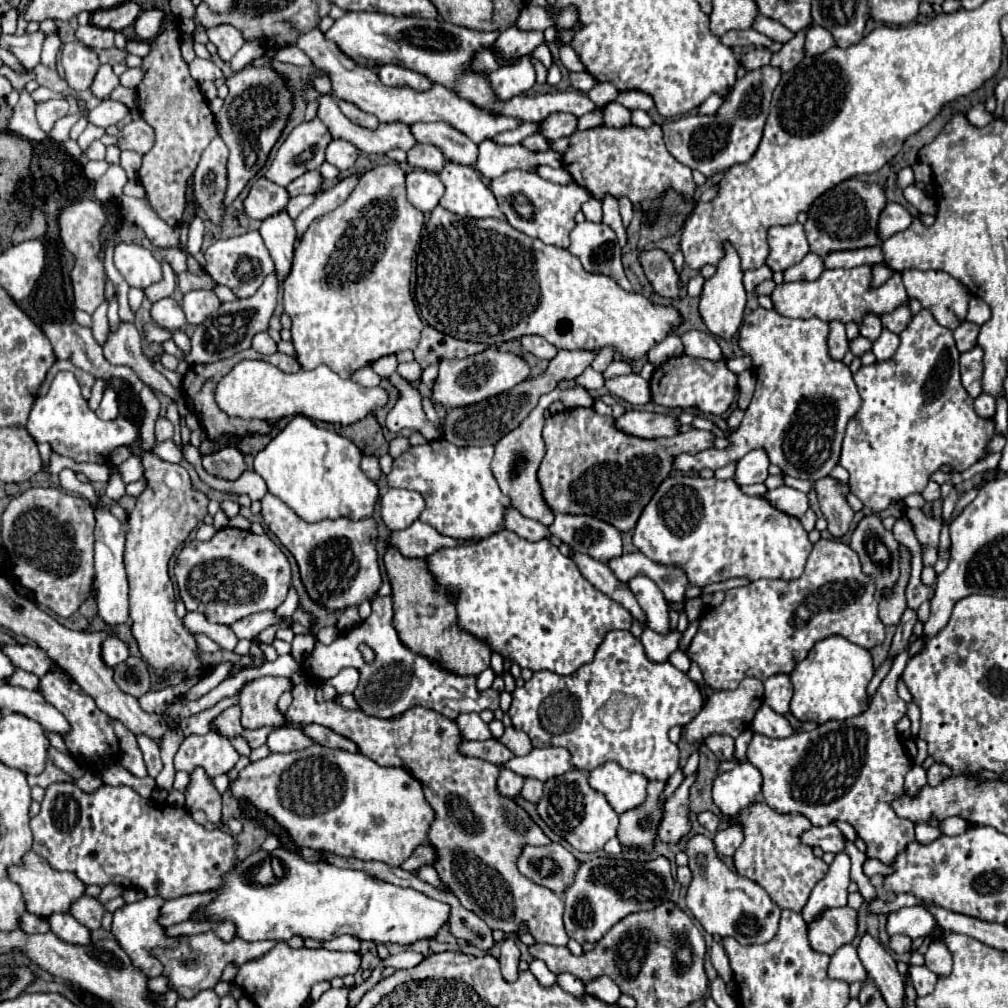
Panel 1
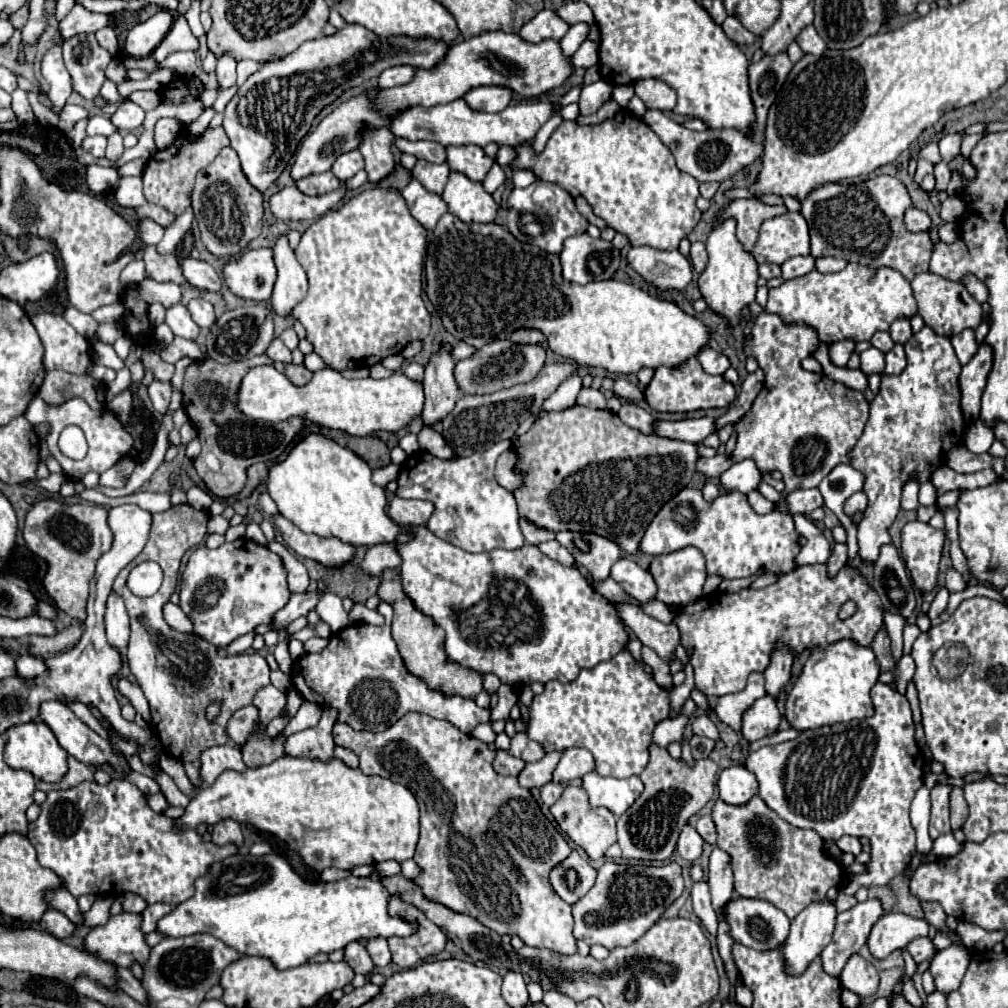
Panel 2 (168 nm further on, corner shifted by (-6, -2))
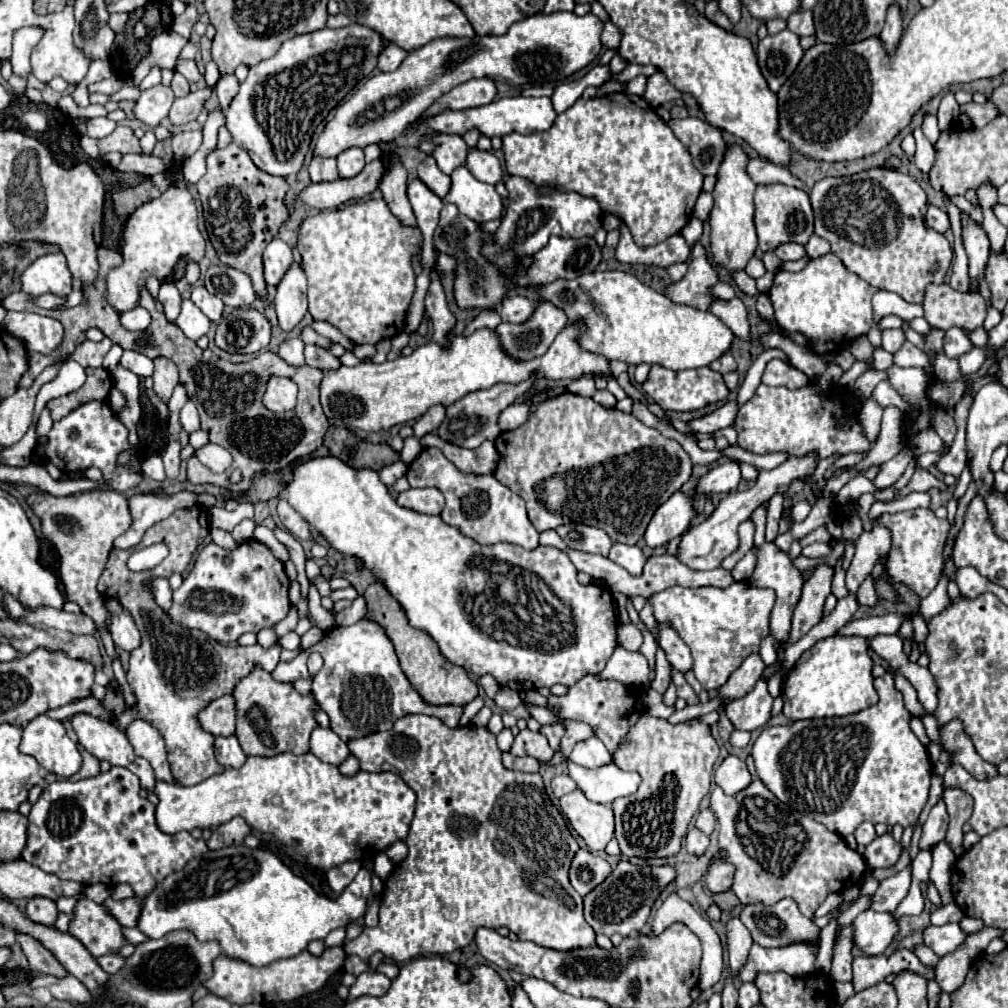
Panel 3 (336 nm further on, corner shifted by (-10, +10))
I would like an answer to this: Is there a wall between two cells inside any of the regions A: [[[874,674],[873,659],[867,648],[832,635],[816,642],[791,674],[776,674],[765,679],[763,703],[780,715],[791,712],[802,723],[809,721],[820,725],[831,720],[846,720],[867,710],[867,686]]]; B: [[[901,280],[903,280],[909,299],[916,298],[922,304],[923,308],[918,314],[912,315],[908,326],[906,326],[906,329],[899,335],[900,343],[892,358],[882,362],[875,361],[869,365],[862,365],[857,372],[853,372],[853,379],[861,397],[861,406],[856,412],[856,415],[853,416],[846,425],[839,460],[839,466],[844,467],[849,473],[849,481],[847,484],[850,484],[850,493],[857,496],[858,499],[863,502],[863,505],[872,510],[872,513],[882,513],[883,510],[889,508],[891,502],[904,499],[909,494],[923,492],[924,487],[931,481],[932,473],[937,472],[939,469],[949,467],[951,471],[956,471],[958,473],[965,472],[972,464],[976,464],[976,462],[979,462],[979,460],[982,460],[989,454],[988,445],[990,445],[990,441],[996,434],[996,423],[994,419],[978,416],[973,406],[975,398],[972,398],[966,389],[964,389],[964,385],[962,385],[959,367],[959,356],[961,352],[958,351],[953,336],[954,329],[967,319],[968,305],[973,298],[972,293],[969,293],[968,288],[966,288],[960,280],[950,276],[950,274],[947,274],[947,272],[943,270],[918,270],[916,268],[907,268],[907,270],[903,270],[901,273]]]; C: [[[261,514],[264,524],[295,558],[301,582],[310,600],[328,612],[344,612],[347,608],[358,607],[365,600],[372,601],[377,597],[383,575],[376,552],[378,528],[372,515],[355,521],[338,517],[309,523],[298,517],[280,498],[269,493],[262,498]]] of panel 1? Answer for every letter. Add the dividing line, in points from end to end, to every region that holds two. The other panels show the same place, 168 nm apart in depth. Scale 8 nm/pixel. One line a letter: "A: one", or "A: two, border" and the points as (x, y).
A: two, border (789, 675), (792, 687), (789, 710)
B: two, border (923, 307), (940, 324), (952, 331)
C: one

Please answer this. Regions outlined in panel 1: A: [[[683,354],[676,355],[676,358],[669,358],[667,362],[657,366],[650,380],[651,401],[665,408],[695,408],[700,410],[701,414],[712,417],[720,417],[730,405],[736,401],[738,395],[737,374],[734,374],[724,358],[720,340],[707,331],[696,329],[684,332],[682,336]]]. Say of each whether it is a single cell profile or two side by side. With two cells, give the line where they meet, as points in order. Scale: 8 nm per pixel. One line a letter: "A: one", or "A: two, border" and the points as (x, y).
A: two, border (683, 353), (692, 357), (705, 357), (713, 360), (723, 358)

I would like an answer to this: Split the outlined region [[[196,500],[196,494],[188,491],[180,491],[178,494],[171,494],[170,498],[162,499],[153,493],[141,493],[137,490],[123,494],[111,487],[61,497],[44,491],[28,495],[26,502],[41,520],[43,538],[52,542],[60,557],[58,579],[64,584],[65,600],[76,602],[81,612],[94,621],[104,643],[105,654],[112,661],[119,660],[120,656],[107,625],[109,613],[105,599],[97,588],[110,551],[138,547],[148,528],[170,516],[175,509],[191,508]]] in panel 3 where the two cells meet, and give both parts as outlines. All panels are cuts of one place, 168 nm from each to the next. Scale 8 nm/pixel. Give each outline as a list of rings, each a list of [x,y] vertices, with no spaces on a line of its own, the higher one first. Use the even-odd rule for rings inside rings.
[[[111,487],[61,497],[37,491],[28,495],[26,502],[41,520],[43,538],[52,542],[60,557],[58,579],[64,584],[65,600],[76,602],[81,612],[94,621],[104,643],[105,654],[112,661],[119,660],[120,656],[107,625],[109,613],[105,599],[97,585],[113,549],[114,540],[130,527],[131,516],[126,494]]]
[[[133,490],[126,497],[131,523],[128,530],[114,540],[113,549],[128,550],[138,547],[148,528],[170,516],[175,509],[191,508],[197,500],[196,494],[188,491],[180,491],[178,494],[171,494],[170,498],[162,499],[153,493]]]

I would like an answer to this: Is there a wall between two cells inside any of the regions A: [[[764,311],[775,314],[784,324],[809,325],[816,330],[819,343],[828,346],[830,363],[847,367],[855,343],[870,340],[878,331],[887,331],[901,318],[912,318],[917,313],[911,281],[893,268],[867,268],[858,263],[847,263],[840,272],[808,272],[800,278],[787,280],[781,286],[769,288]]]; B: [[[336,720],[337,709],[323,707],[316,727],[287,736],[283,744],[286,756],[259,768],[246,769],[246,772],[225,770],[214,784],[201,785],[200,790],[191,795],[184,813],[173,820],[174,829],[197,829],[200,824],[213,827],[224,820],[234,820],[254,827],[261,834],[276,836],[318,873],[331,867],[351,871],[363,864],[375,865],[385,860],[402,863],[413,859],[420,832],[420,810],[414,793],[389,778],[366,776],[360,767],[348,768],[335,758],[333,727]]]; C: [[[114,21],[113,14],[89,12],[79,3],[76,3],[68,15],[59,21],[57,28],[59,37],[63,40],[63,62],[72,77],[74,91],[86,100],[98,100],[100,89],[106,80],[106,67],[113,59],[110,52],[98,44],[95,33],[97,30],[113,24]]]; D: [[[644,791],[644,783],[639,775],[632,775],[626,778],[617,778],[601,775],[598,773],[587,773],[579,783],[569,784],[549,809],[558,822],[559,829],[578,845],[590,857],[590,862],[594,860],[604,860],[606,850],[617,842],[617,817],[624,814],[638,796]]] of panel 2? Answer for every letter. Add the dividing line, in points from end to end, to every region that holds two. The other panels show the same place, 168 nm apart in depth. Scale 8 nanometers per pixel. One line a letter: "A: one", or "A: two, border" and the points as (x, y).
A: two, border (855, 342), (848, 338), (836, 341), (828, 346)
B: two, border (286, 755), (321, 760), (328, 760), (333, 757)
C: two, border (94, 33), (80, 32), (63, 40)
D: two, border (579, 783), (591, 805), (594, 807), (606, 807), (616, 817)

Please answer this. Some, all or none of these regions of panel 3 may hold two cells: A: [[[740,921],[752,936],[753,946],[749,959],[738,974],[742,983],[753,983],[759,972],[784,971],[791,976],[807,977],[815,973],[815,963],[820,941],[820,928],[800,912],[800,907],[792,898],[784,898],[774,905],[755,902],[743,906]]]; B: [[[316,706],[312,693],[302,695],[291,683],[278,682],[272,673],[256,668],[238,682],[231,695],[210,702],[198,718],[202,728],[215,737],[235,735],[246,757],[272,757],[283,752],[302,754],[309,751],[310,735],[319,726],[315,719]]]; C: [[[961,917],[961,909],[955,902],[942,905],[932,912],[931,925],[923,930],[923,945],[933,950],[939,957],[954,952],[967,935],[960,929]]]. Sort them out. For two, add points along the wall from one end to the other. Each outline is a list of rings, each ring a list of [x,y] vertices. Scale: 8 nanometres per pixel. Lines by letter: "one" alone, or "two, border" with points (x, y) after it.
A: two, border (818, 941), (795, 940), (792, 943), (776, 947), (764, 947), (753, 943)
B: two, border (233, 694), (235, 700), (235, 734)
C: two, border (958, 923), (948, 922), (941, 925), (931, 925)

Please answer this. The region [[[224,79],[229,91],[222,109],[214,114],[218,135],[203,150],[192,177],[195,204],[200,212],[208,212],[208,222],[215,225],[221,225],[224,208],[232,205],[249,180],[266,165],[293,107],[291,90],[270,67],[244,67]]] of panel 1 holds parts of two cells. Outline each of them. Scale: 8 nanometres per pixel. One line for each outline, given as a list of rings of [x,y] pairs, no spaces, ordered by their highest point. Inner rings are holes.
[[[244,67],[236,75],[225,77],[229,91],[222,109],[215,113],[218,135],[228,147],[227,186],[223,207],[232,205],[256,173],[266,165],[269,153],[287,126],[293,103],[291,90],[270,67]]]
[[[220,135],[203,150],[193,175],[193,197],[198,210],[208,212],[210,224],[221,225],[227,186],[228,147]]]

